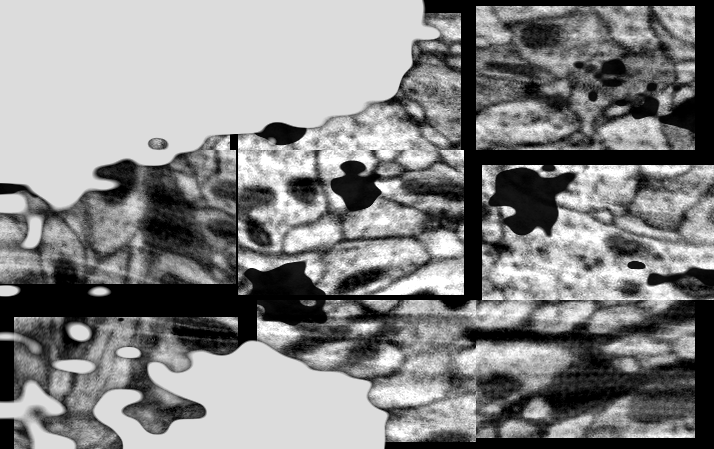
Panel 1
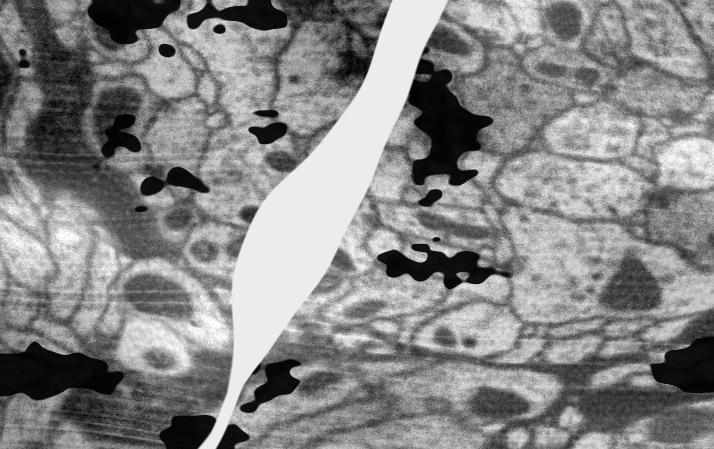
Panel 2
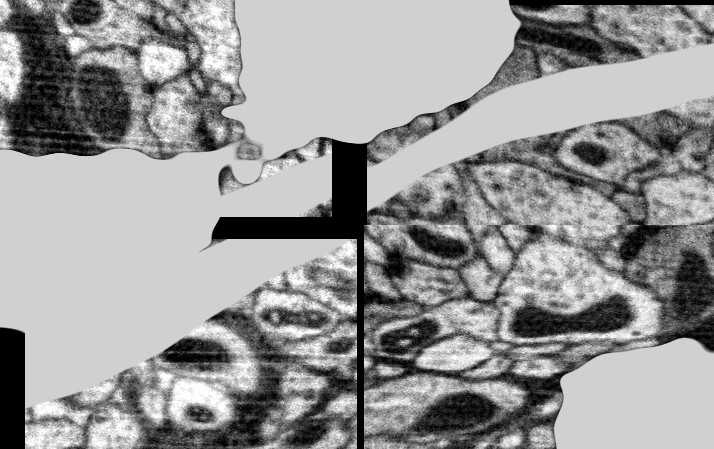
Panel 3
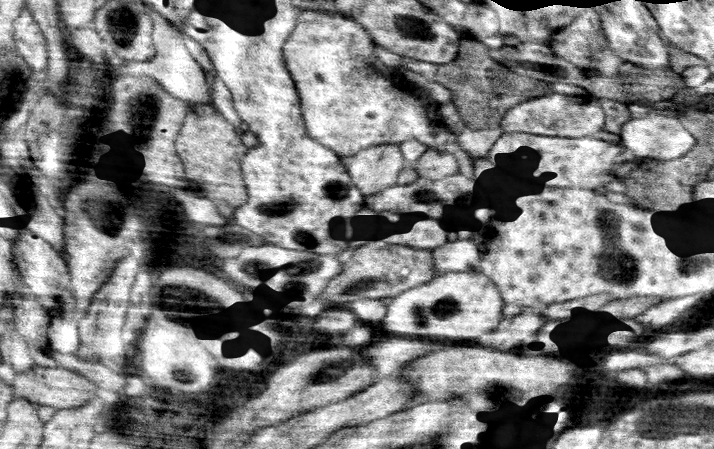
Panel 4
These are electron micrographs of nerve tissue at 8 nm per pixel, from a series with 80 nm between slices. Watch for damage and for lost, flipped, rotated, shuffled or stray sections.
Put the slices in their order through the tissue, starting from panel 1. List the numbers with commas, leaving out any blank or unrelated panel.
1, 4, 2, 3

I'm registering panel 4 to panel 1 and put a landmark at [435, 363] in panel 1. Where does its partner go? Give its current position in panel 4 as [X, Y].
[422, 365]

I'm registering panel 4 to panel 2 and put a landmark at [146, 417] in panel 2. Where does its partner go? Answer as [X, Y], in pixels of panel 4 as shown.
[167, 433]

